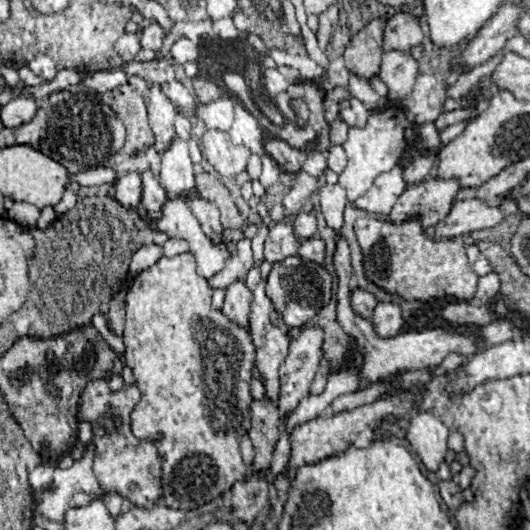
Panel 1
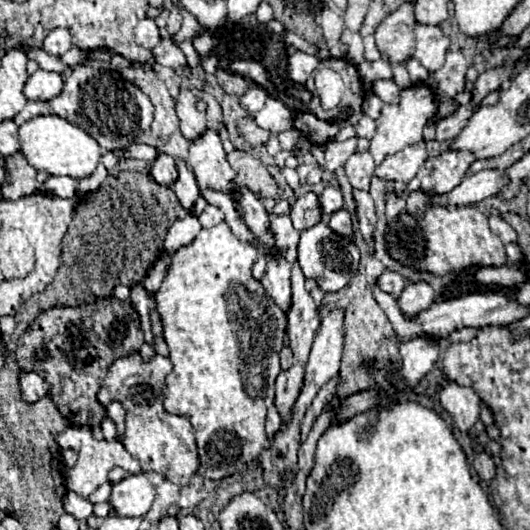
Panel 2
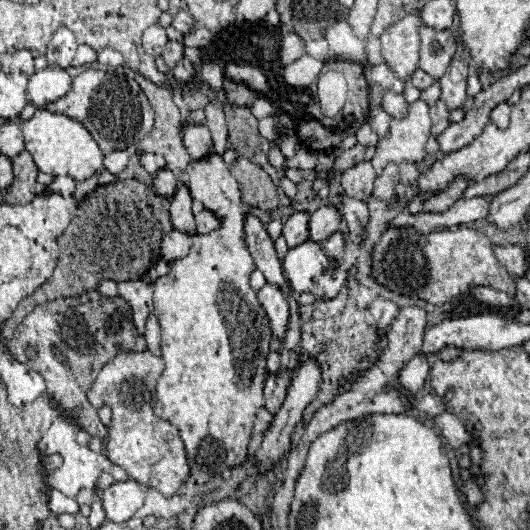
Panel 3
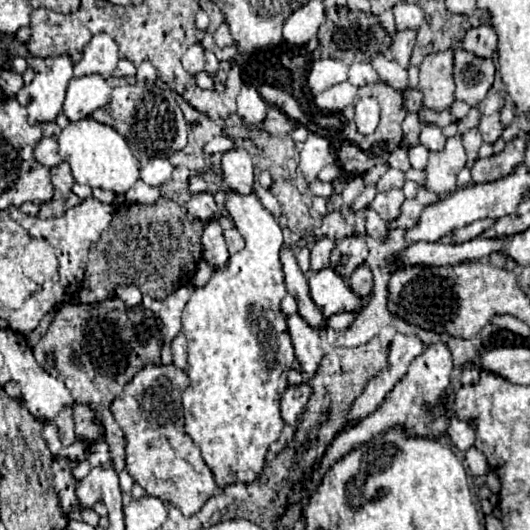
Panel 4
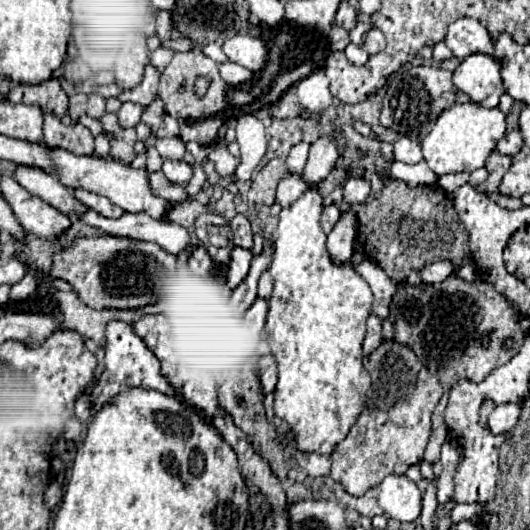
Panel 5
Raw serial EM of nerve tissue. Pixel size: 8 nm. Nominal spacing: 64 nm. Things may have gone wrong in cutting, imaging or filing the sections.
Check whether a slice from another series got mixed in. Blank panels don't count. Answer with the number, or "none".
none

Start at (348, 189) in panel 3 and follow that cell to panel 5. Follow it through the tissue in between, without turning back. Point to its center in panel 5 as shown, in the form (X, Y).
(177, 172)

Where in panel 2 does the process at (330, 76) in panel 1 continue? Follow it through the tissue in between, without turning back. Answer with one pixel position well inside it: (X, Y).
(372, 54)

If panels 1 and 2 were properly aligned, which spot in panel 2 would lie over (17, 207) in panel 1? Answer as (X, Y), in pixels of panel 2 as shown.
(48, 183)

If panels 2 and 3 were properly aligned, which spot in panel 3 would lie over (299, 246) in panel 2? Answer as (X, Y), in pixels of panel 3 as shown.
(293, 261)

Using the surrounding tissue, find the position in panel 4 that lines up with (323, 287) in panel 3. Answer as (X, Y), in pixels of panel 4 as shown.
(351, 313)

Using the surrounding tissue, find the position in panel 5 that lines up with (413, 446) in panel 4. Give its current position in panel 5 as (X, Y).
(138, 417)

